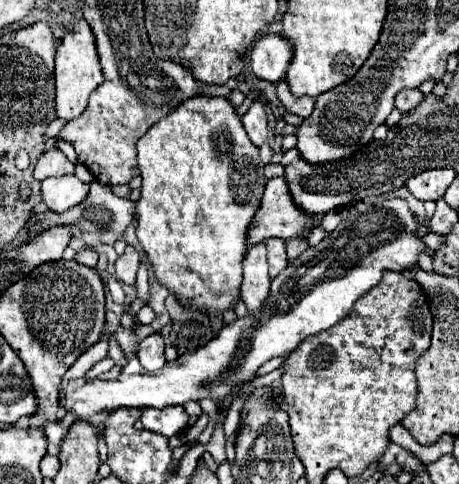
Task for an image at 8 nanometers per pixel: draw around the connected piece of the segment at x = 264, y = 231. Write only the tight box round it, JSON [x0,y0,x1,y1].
[247,177,313,247]

